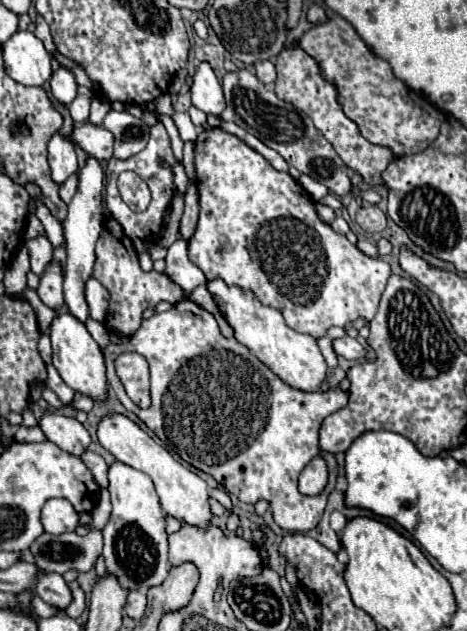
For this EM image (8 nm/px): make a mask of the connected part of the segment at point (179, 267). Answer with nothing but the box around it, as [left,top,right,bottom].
[165,239,207,295]

